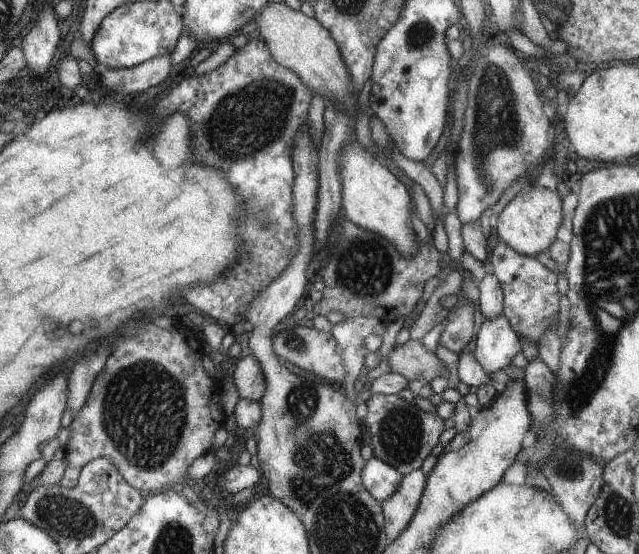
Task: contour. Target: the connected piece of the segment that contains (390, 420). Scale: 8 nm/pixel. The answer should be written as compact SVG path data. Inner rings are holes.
M373 394L365 404L367 405L365 420L371 431L369 444L374 457L393 466L403 477L413 470L421 469L445 430L443 420L439 416L425 413L415 403L408 403L398 395Z

